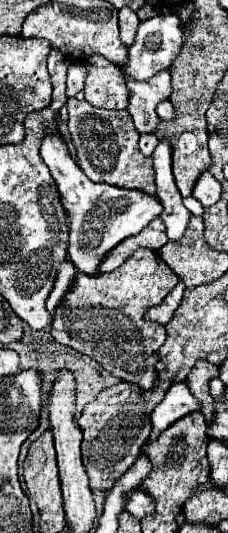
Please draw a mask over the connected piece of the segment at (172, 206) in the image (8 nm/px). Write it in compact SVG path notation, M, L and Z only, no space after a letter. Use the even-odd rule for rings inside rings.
M161 141L157 149L153 151L153 167L155 167L155 183L157 183L157 197L163 203L161 219L167 227L169 241L179 241L187 227L189 219L193 217L191 211L183 205L183 197L177 191L177 185L173 181L171 173L171 147L167 141Z

